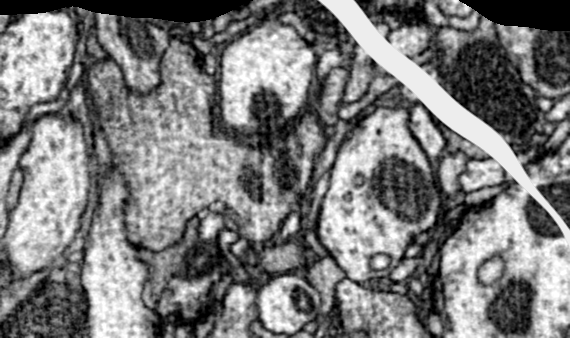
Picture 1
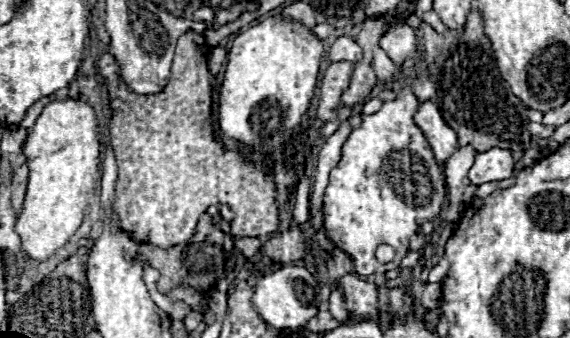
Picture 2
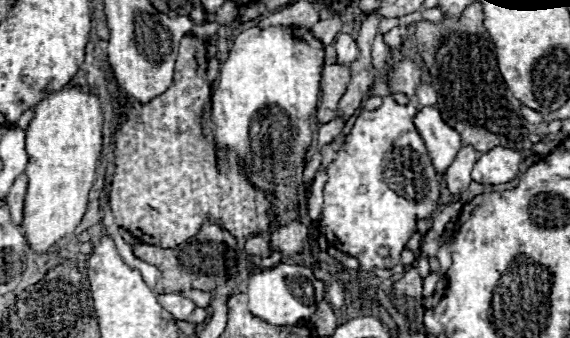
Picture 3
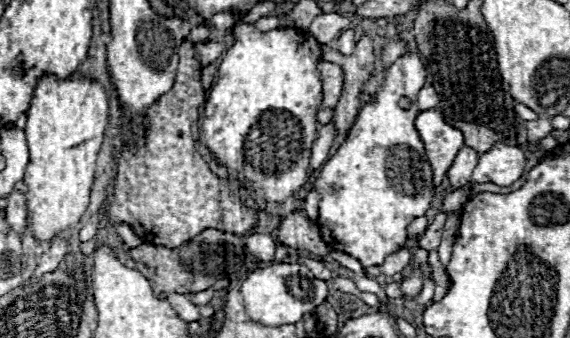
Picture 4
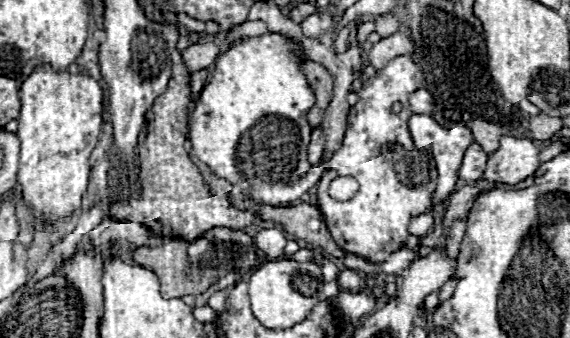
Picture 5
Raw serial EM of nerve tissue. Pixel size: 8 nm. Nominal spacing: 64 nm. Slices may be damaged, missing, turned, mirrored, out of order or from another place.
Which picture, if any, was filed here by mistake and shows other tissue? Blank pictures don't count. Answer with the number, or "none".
none

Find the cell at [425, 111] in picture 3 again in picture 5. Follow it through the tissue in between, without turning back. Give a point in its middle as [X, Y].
[449, 140]

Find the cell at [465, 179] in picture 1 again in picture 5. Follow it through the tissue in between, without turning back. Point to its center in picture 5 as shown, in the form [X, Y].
[517, 160]

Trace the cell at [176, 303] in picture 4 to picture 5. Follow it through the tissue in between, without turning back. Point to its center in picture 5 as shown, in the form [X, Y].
[205, 315]

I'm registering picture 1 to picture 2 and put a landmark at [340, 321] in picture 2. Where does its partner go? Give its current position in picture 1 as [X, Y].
[337, 324]

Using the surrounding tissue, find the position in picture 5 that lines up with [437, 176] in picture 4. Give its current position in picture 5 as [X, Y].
[445, 174]

